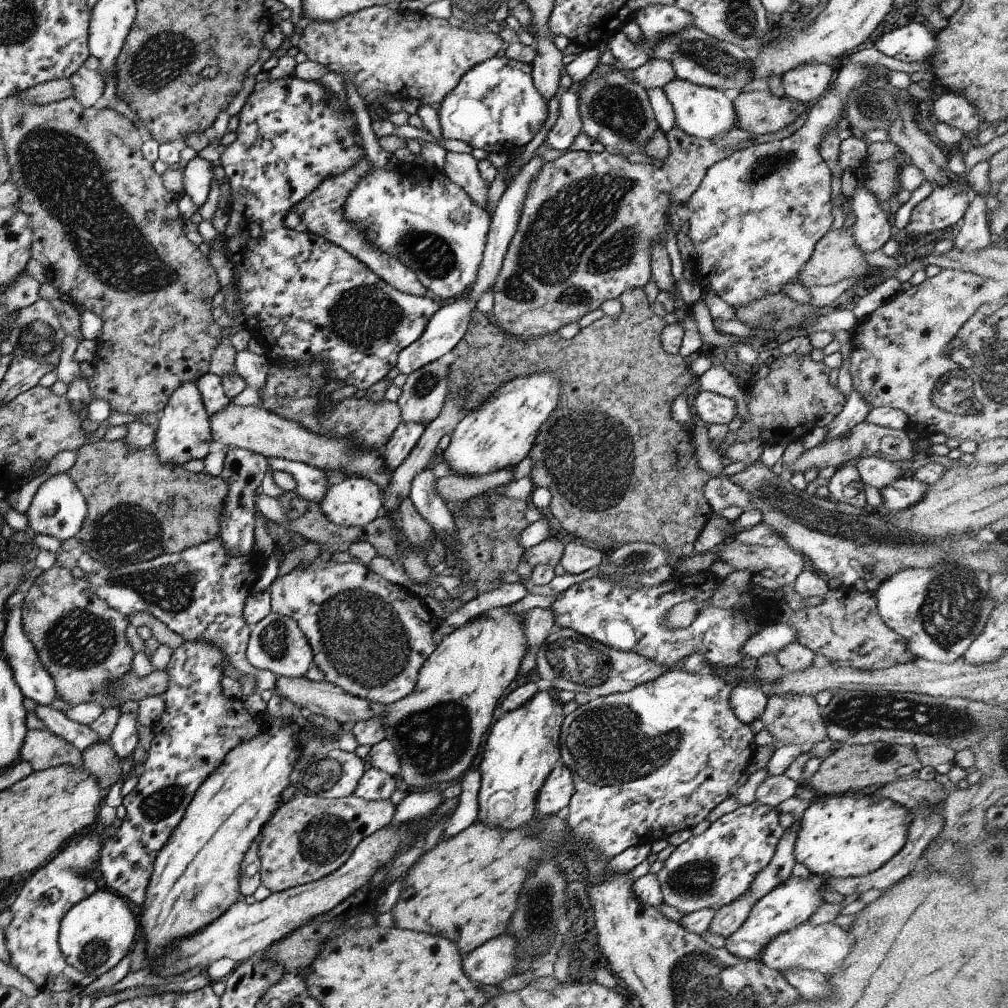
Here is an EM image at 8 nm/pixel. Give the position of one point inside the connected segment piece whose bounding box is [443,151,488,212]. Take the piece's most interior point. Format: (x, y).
(460, 168)

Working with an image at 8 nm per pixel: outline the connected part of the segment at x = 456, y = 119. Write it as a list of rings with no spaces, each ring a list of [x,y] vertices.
[[[491,57],[472,66],[447,93],[436,110],[443,138],[462,140],[473,150],[511,152],[525,146],[547,118],[547,104],[535,88],[530,64]]]

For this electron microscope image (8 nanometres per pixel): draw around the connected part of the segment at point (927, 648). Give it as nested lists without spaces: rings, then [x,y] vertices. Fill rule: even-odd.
[[[949,562],[935,564],[933,568],[903,568],[881,582],[873,593],[876,612],[887,628],[903,638],[903,648],[907,648],[914,659],[923,659],[932,665],[951,663],[958,660],[979,636],[994,608],[993,600],[989,598],[988,580],[985,572],[975,570],[972,573],[965,566],[957,568]]]

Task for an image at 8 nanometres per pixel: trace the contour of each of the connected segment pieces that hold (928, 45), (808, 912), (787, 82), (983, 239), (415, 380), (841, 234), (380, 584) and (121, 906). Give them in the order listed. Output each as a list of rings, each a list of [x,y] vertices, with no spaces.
[[[910,22],[903,28],[883,34],[877,42],[871,43],[871,47],[901,62],[922,62],[930,59],[937,50],[935,35],[926,22]]]
[[[810,873],[806,878],[787,877],[779,886],[754,902],[744,923],[731,936],[724,938],[725,950],[732,955],[758,960],[762,948],[774,936],[805,922],[824,903],[821,894],[826,890],[826,878]]]
[[[805,64],[781,76],[780,87],[787,99],[810,106],[833,82],[833,70],[827,64]]]
[[[973,197],[962,217],[959,233],[953,238],[953,247],[963,252],[975,252],[990,245],[989,216],[985,200]]]
[[[436,361],[419,366],[411,372],[396,400],[401,421],[427,425],[437,418],[451,386],[447,382],[447,376],[450,374],[449,364],[444,365]]]
[[[853,226],[831,230],[823,234],[822,238],[819,238],[811,258],[805,262],[803,270],[797,276],[799,285],[808,290],[811,286],[832,285],[849,277],[854,277],[855,280],[861,279],[870,272],[867,263],[862,257],[863,252],[855,244],[855,240],[851,236],[851,228]]]
[[[317,559],[311,562],[311,564],[307,564],[307,566],[298,564],[289,574],[277,576],[277,578],[271,582],[268,592],[269,595],[266,601],[270,605],[270,610],[275,614],[291,618],[295,624],[297,624],[297,627],[301,630],[301,633],[313,652],[312,662],[319,671],[323,673],[324,681],[337,686],[340,690],[343,690],[343,692],[355,698],[368,700],[368,702],[385,706],[407,697],[407,694],[411,694],[415,688],[419,668],[423,666],[423,662],[427,660],[427,656],[430,656],[437,646],[432,640],[432,633],[436,621],[434,621],[433,615],[424,606],[422,601],[410,592],[407,592],[403,587],[380,578],[375,572],[371,572],[369,568],[365,568],[365,566],[362,566],[362,563],[357,560],[336,564],[335,562],[322,562]]]
[[[96,888],[61,917],[57,942],[65,963],[89,977],[98,977],[131,951],[138,934],[137,914],[132,905],[107,888]]]

